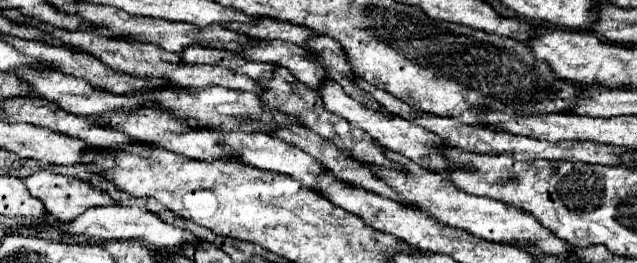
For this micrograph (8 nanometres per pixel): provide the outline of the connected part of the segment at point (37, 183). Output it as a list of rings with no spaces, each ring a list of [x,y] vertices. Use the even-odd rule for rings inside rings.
[[[39,171],[27,177],[25,185],[33,197],[43,201],[47,213],[55,217],[59,223],[71,223],[91,205],[115,205],[107,191],[93,189],[89,183],[75,177]]]

